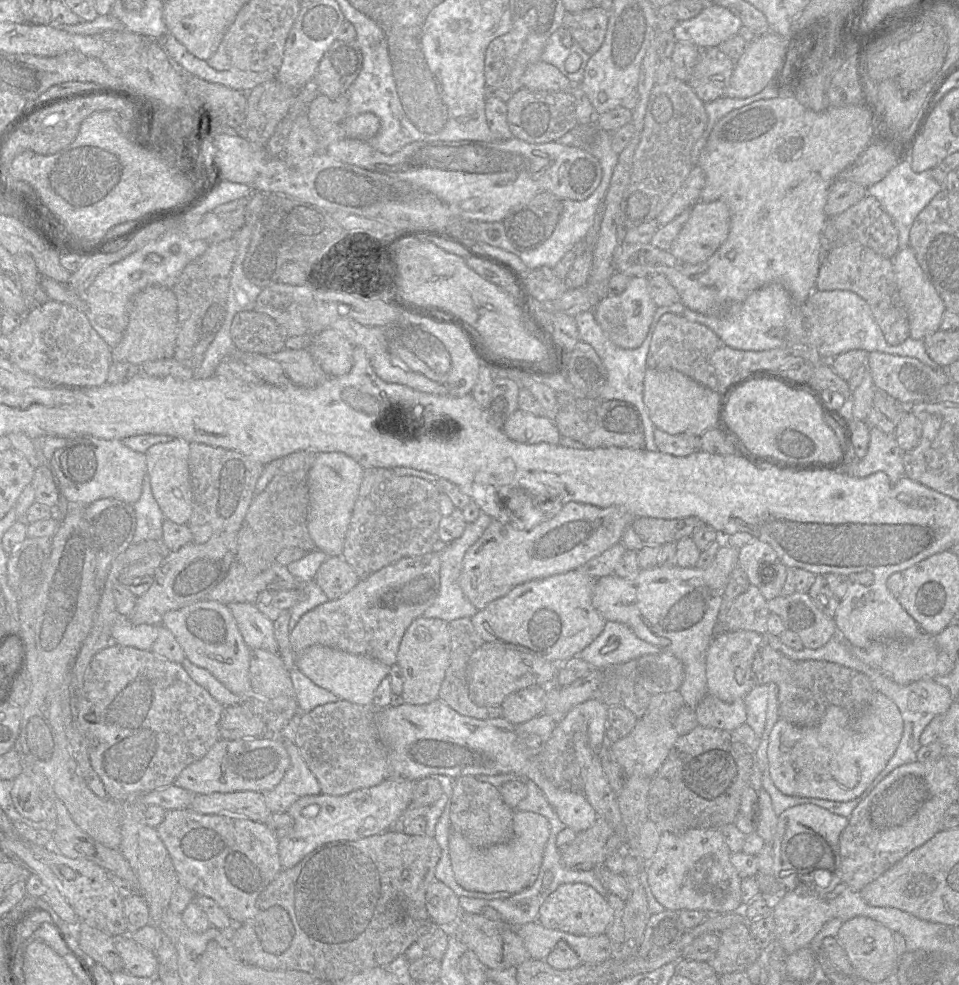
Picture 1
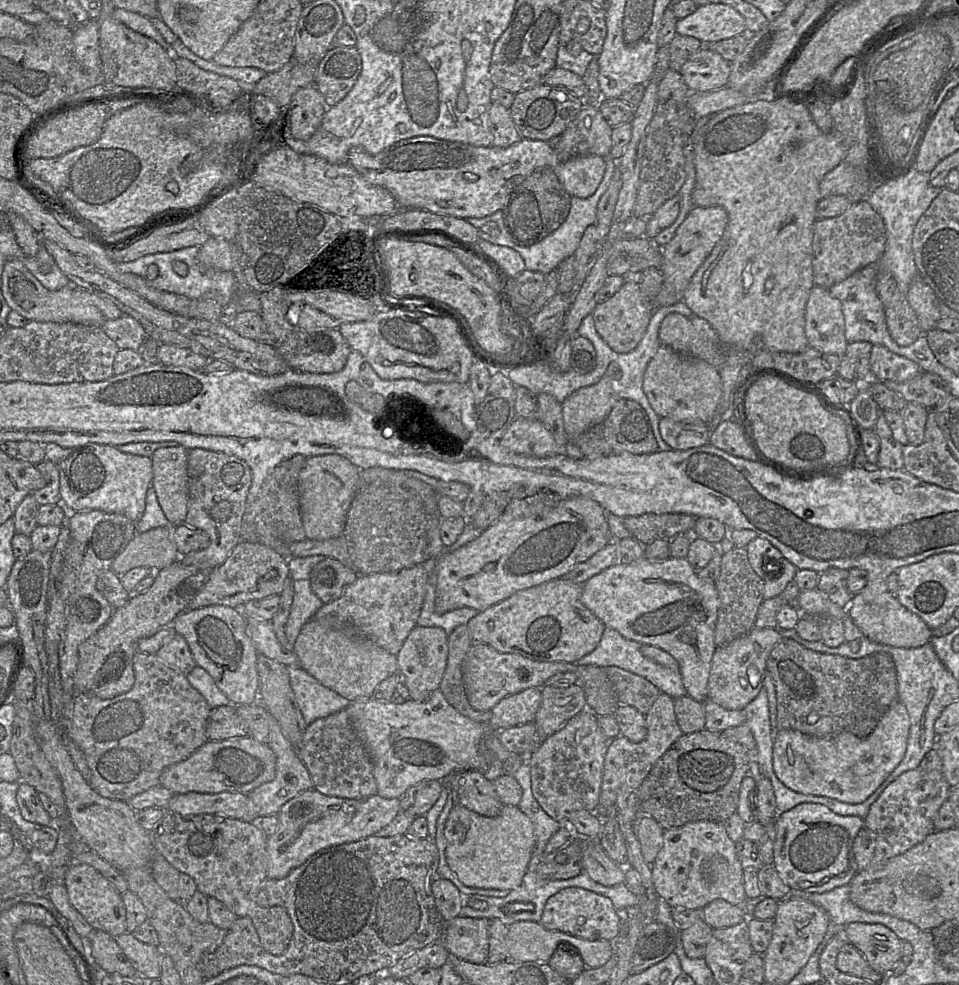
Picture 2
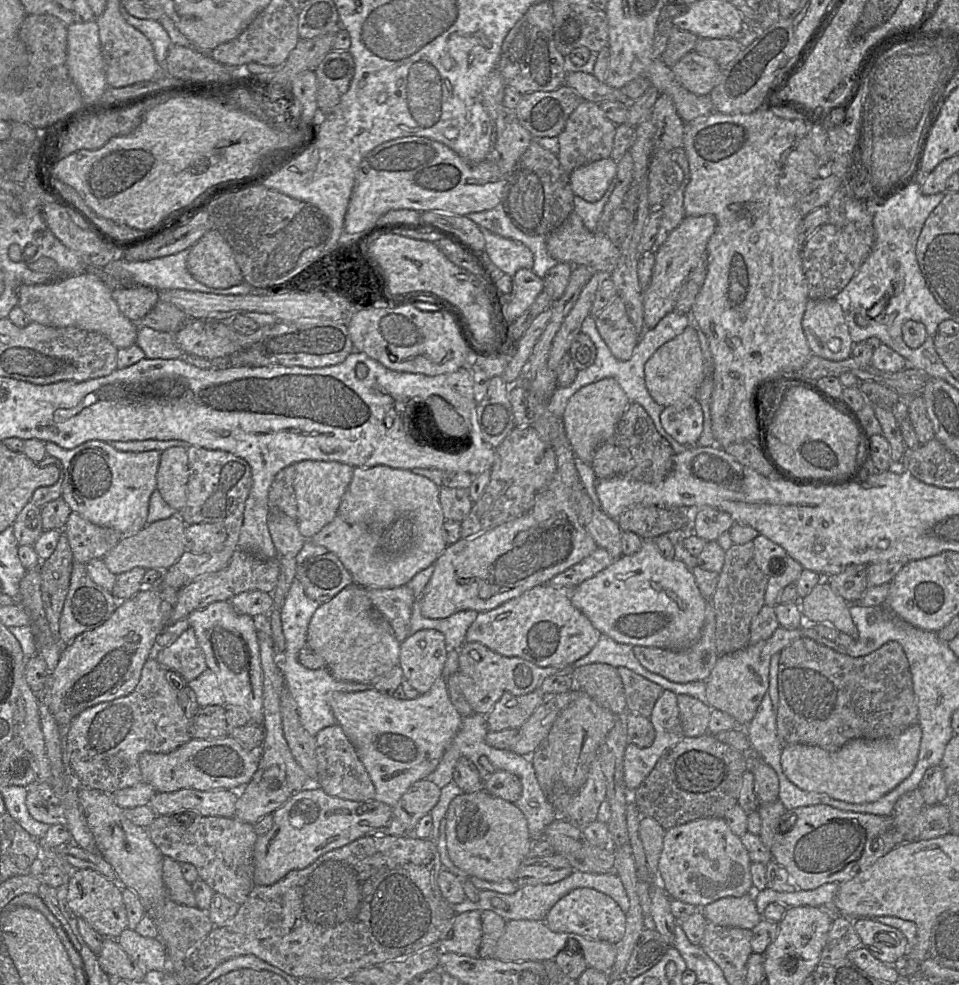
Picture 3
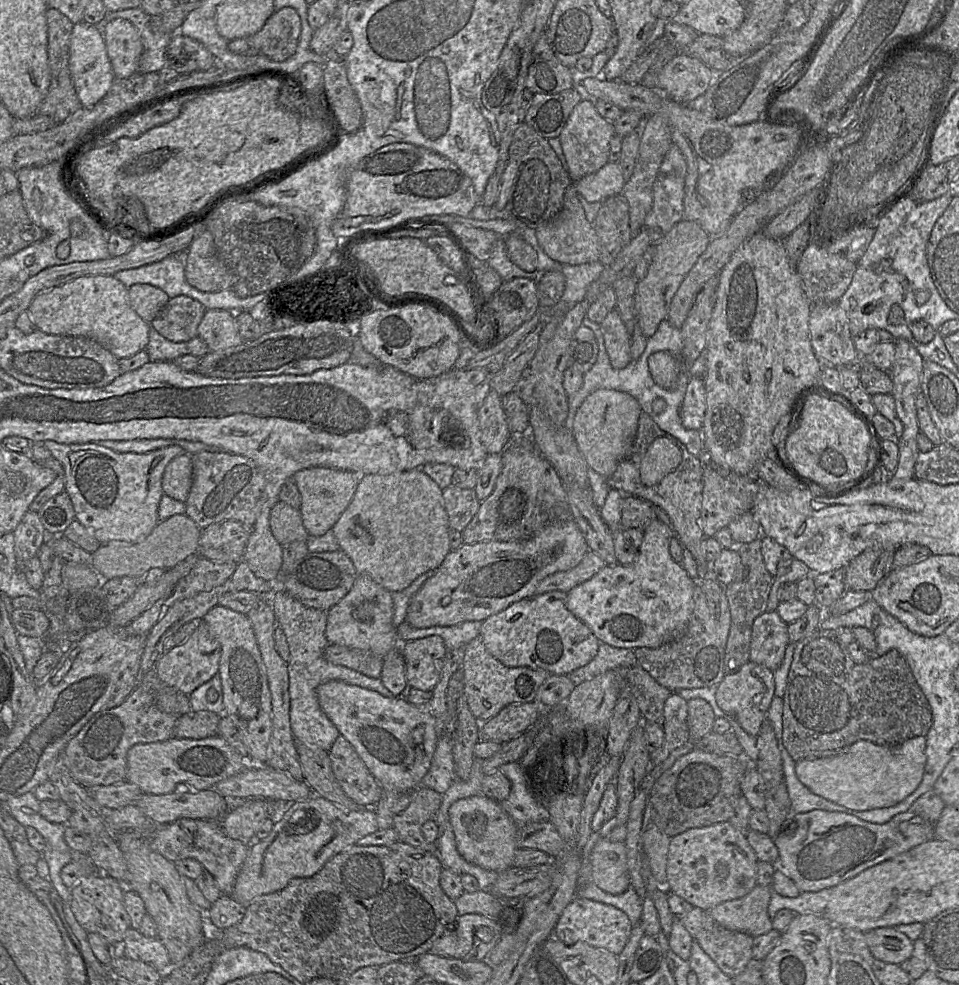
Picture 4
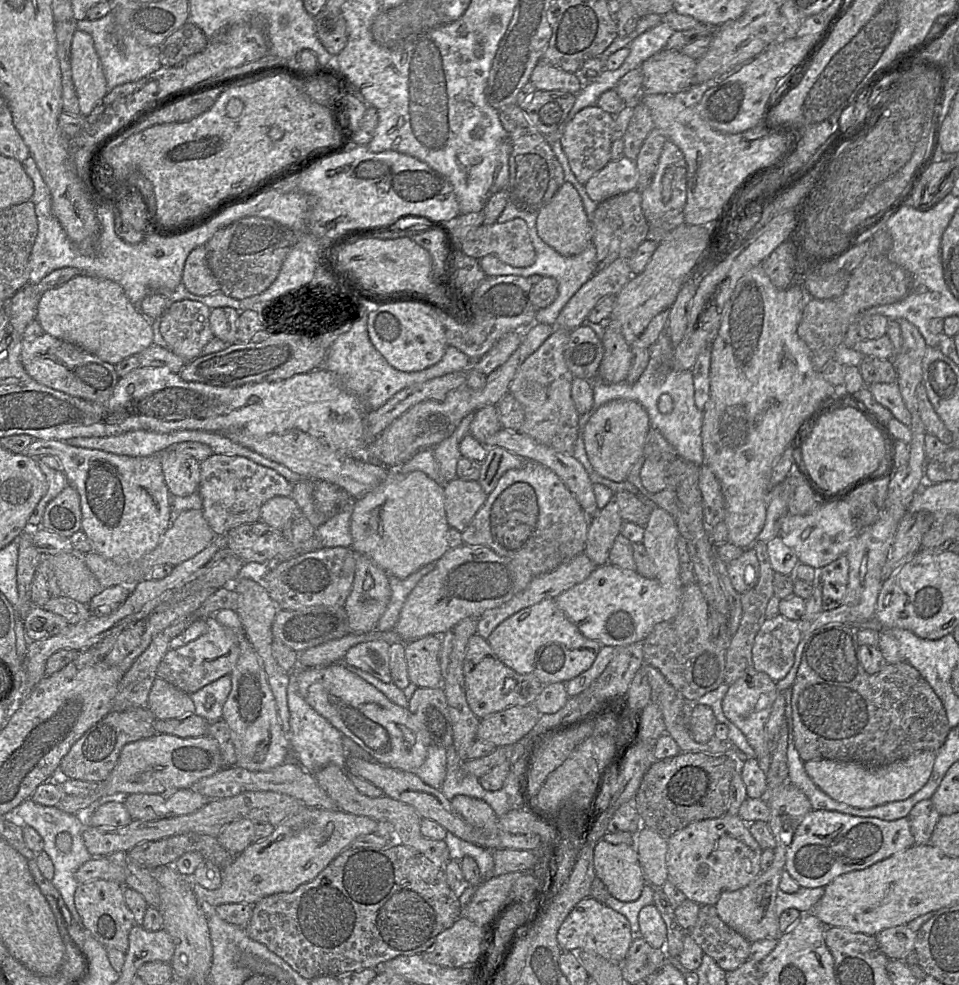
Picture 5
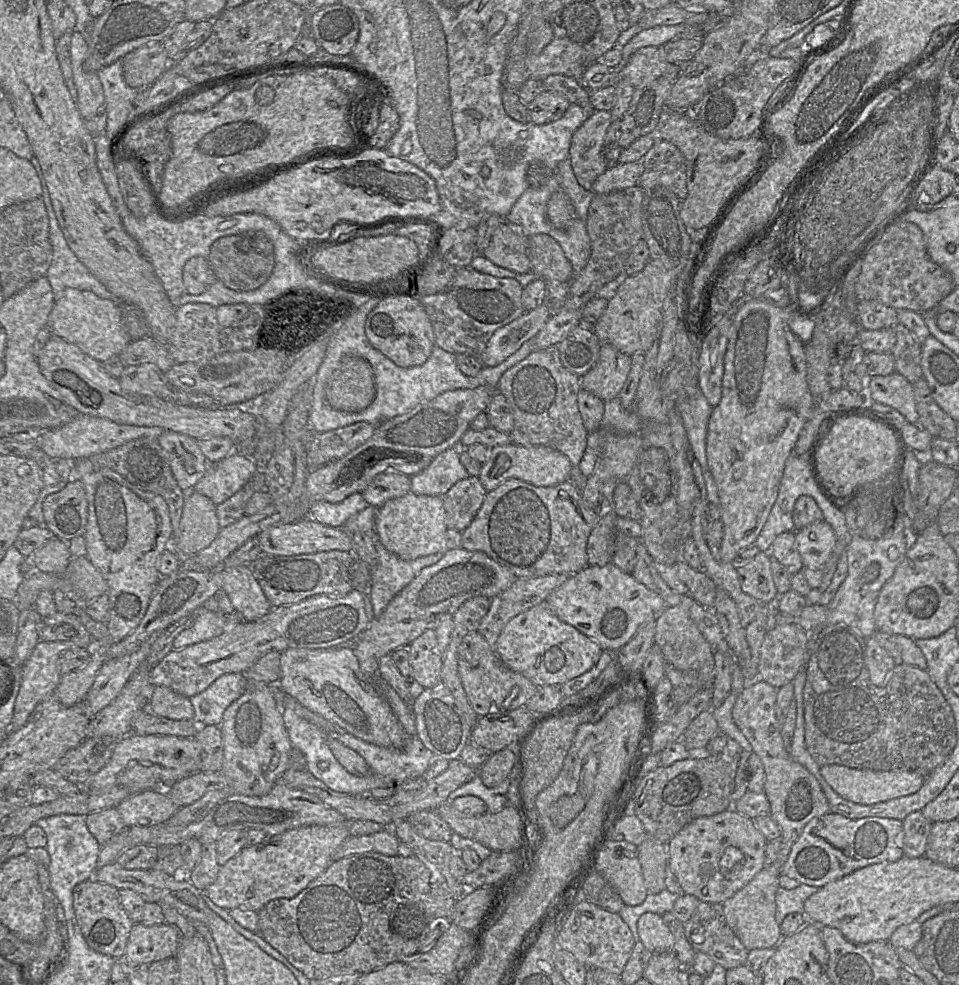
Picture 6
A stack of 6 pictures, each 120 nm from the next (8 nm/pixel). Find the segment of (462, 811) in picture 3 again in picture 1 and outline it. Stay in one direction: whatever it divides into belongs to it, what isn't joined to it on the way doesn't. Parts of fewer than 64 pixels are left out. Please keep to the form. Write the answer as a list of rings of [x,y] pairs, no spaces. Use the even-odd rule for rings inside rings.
[[[515,809],[513,826],[514,835],[510,841],[484,849],[474,847],[459,832],[450,832],[450,860],[454,877],[461,887],[469,891],[485,893],[506,891],[515,894],[536,881],[550,834],[549,821],[537,813]]]

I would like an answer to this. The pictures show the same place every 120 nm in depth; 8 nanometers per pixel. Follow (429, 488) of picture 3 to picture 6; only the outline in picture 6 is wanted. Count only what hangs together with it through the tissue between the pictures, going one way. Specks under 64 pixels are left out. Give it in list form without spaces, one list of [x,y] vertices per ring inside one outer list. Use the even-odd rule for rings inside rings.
[[[411,491],[379,507],[374,527],[375,537],[402,560],[414,560],[445,551],[444,536],[447,529],[442,497],[416,495]]]

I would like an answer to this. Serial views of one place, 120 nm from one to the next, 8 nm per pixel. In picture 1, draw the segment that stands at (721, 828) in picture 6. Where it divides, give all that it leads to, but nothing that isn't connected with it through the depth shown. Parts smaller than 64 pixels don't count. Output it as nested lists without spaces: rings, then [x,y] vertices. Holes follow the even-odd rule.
[[[690,829],[680,834],[661,833],[656,853],[646,865],[647,879],[656,900],[666,910],[702,910],[708,914],[726,914],[742,911],[741,901],[742,878],[732,865],[731,851],[725,842],[721,830]]]

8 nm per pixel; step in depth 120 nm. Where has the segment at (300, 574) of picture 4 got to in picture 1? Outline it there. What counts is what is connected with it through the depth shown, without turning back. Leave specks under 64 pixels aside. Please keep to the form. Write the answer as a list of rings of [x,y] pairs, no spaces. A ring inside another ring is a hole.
[[[329,556],[319,567],[315,581],[329,600],[342,597],[356,586],[360,578],[341,557]]]

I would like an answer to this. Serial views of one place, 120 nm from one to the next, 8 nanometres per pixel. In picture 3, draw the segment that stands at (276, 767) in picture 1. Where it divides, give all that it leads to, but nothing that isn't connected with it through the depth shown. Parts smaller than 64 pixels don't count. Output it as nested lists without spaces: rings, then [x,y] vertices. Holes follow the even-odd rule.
[[[230,736],[216,739],[190,739],[168,754],[144,752],[139,757],[142,782],[151,785],[156,792],[175,792],[181,789],[199,791],[240,791],[256,773],[260,750],[245,749]]]

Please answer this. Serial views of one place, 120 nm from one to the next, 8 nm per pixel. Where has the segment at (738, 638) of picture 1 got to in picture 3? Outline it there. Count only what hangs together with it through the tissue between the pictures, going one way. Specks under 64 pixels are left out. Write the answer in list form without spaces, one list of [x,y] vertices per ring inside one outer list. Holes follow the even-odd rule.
[[[782,626],[766,640],[730,654],[718,657],[718,660],[705,681],[706,697],[711,707],[723,711],[733,717],[739,727],[748,725],[768,692],[769,666],[774,654],[780,653],[794,640],[802,637],[800,628],[787,629]]]

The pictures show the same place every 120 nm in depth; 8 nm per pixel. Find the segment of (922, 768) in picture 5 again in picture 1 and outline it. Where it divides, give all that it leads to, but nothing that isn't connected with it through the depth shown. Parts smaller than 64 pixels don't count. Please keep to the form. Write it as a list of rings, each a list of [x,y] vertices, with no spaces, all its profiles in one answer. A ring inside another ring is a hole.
[[[875,692],[869,704],[862,711],[846,711],[842,707],[831,705],[827,707],[821,721],[814,726],[797,726],[779,718],[773,726],[767,750],[768,768],[770,777],[778,790],[788,796],[809,797],[846,802],[859,797],[873,782],[877,775],[885,768],[890,758],[895,753],[903,733],[903,718],[897,705],[881,692]]]

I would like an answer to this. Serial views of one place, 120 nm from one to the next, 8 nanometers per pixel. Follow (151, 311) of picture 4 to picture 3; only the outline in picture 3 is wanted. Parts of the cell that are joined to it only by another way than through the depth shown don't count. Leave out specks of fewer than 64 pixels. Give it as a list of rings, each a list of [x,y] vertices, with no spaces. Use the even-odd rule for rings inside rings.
[[[134,285],[112,290],[120,311],[134,323],[139,323],[159,301],[159,292],[147,286]]]

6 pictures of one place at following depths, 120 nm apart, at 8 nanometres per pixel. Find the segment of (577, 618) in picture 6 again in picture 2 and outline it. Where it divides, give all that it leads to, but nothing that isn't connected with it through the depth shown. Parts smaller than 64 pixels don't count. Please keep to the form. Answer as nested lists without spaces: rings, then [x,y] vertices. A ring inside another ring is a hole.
[[[643,556],[630,564],[617,562],[590,578],[582,584],[580,600],[606,627],[617,630],[629,640],[658,647],[672,655],[679,664],[687,696],[704,702],[707,699],[711,661],[717,648],[714,635],[719,595],[715,584],[699,578],[685,557],[650,560]]]

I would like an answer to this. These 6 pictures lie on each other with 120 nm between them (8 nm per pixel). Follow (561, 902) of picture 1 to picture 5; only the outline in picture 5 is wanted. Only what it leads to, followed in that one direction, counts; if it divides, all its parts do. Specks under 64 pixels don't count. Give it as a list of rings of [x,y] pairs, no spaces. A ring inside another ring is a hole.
[[[589,896],[579,901],[567,915],[559,927],[557,940],[562,951],[587,951],[622,964],[633,941],[633,933],[624,915]]]

